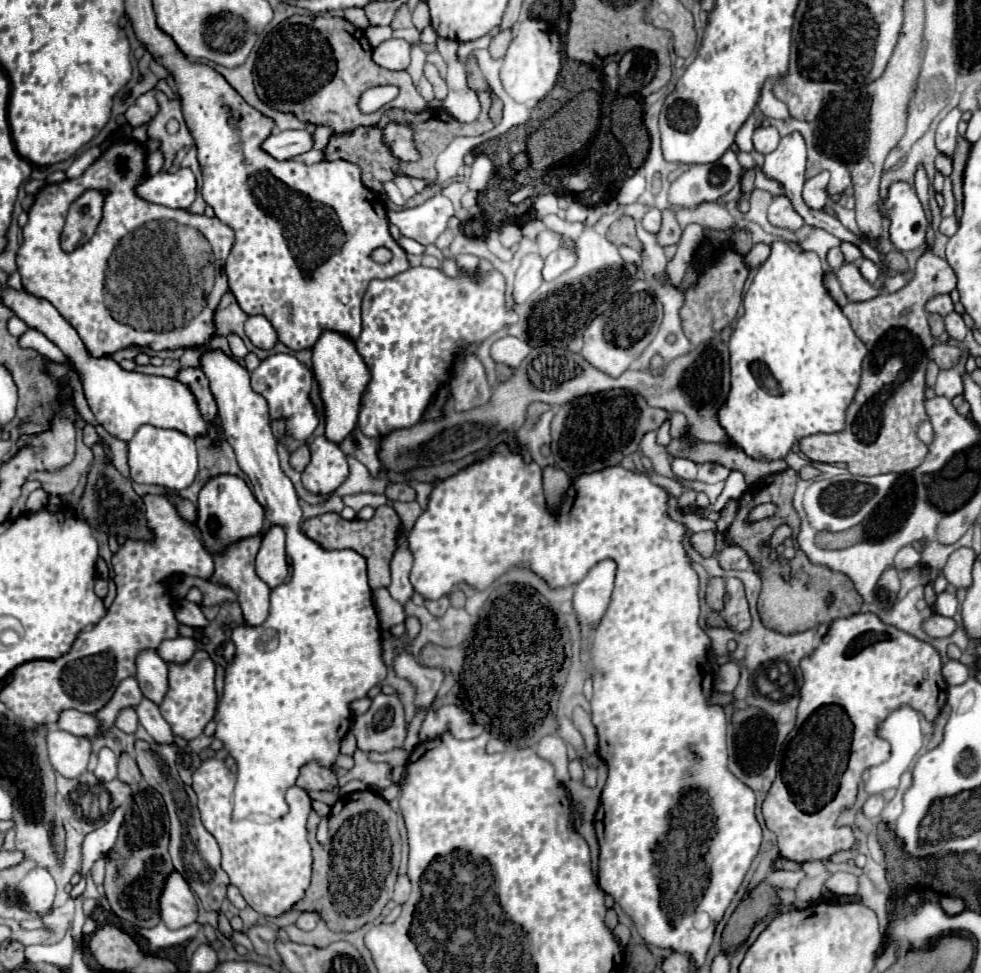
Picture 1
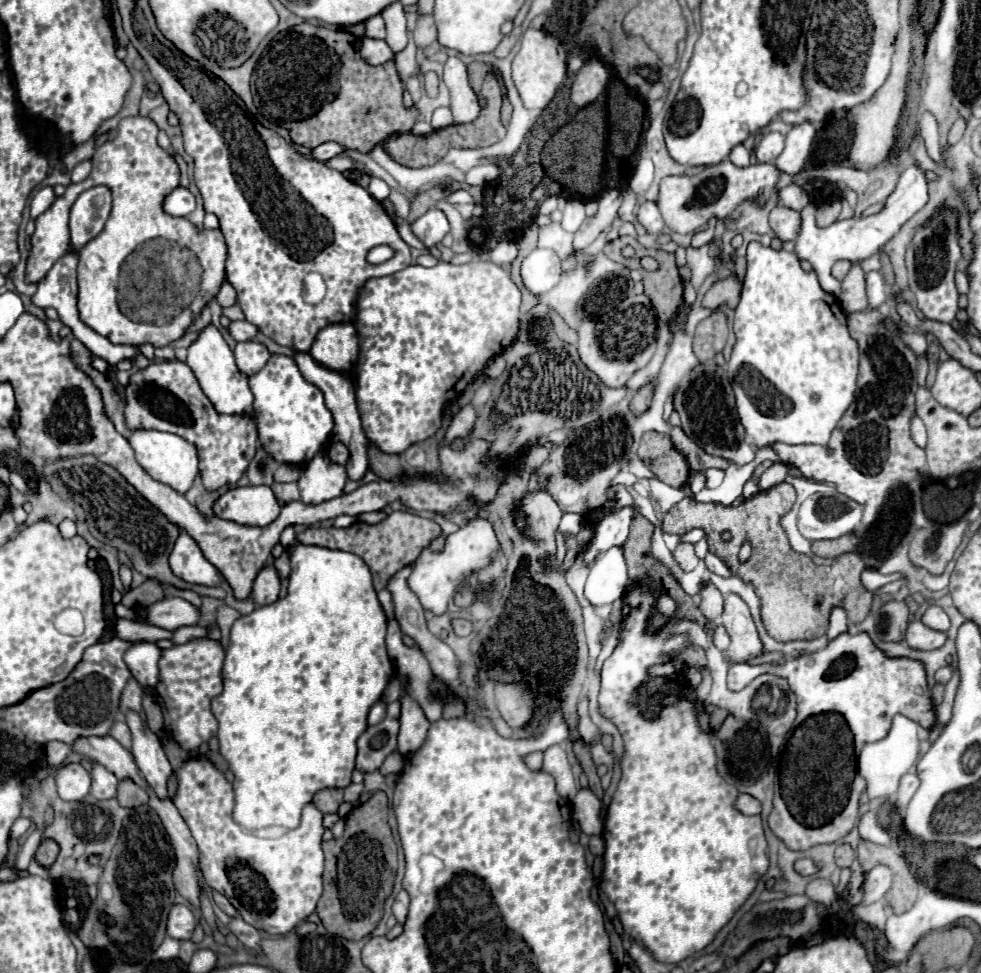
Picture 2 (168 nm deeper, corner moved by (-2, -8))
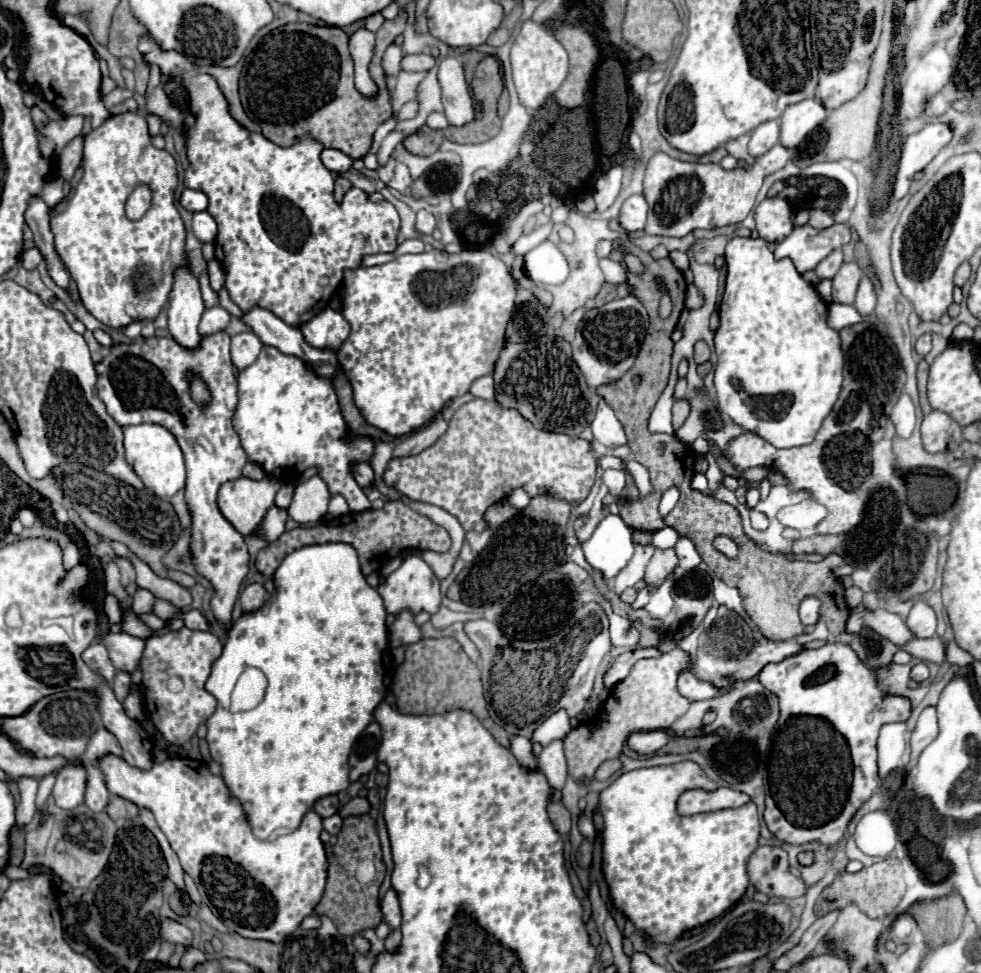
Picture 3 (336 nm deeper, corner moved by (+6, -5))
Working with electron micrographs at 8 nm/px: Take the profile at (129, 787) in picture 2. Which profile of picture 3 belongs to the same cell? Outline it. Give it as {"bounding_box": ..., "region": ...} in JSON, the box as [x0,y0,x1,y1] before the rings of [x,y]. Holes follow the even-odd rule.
{"bounding_box":[106,797,138,821],"region":[[[112,797],[108,807],[106,807],[106,813],[112,817],[112,821],[118,821],[118,819],[134,819],[138,815],[138,807],[122,797]]]}

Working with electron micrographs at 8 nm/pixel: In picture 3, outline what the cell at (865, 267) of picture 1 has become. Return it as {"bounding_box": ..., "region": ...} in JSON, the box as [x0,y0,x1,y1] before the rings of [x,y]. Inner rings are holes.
{"bounding_box":[854,277,876,317],"region":[[[864,277],[864,279],[860,281],[854,307],[858,309],[858,313],[860,313],[862,317],[874,313],[874,307],[876,307],[876,293],[874,293],[874,285],[872,285],[872,281],[870,281],[868,277]]]}

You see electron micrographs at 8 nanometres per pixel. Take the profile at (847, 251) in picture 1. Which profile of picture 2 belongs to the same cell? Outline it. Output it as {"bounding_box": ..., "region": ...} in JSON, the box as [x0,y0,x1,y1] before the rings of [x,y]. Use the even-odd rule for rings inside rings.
{"bounding_box":[796,164,928,296],"region":[[[910,164],[902,172],[902,176],[900,176],[900,180],[896,184],[896,190],[886,198],[884,208],[878,214],[872,214],[872,216],[866,216],[866,218],[836,220],[828,228],[818,228],[816,220],[814,220],[816,208],[814,206],[806,206],[800,212],[802,214],[802,230],[800,230],[800,236],[796,238],[796,256],[800,260],[808,260],[812,264],[812,268],[816,270],[816,274],[818,274],[821,287],[826,292],[838,296],[840,293],[840,281],[834,278],[831,273],[834,262],[838,262],[838,260],[862,262],[862,260],[878,254],[884,248],[884,244],[898,234],[900,226],[910,216],[914,216],[926,202],[928,202],[926,176],[924,176],[924,172],[918,166]]]}

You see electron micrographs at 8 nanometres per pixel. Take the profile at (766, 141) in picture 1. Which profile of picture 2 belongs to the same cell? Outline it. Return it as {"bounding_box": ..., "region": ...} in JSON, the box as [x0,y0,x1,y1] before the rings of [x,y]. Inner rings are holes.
{"bounding_box":[754,132,784,162],"region":[[[780,132],[764,134],[758,146],[754,148],[758,162],[774,162],[782,150],[784,150],[784,136]]]}

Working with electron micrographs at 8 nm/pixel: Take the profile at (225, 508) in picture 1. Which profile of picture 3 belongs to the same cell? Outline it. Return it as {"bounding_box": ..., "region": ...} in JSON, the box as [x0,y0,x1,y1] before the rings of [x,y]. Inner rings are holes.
{"bounding_box":[218,477,280,535],"region":[[[238,477],[220,487],[218,507],[238,533],[252,535],[266,511],[274,505],[278,489],[280,481],[274,477],[264,477],[262,481]]]}

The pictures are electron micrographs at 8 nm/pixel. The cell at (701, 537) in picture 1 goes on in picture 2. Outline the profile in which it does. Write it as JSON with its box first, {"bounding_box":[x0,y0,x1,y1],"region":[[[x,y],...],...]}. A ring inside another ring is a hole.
{"bounding_box":[674,542,698,570],"region":[[[682,542],[682,544],[678,544],[678,548],[676,548],[676,552],[674,552],[674,558],[680,562],[680,566],[682,566],[682,570],[694,570],[696,566],[698,566],[698,556],[696,556],[696,552],[694,552],[694,544],[686,544],[686,542]]]}

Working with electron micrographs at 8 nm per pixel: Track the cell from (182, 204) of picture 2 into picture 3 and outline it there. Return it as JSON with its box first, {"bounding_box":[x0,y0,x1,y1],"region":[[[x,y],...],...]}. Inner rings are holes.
{"bounding_box":[180,189,208,213],"region":[[[184,189],[182,197],[180,197],[180,203],[190,213],[198,213],[198,211],[208,209],[208,197],[202,191],[194,191],[194,189]]]}

